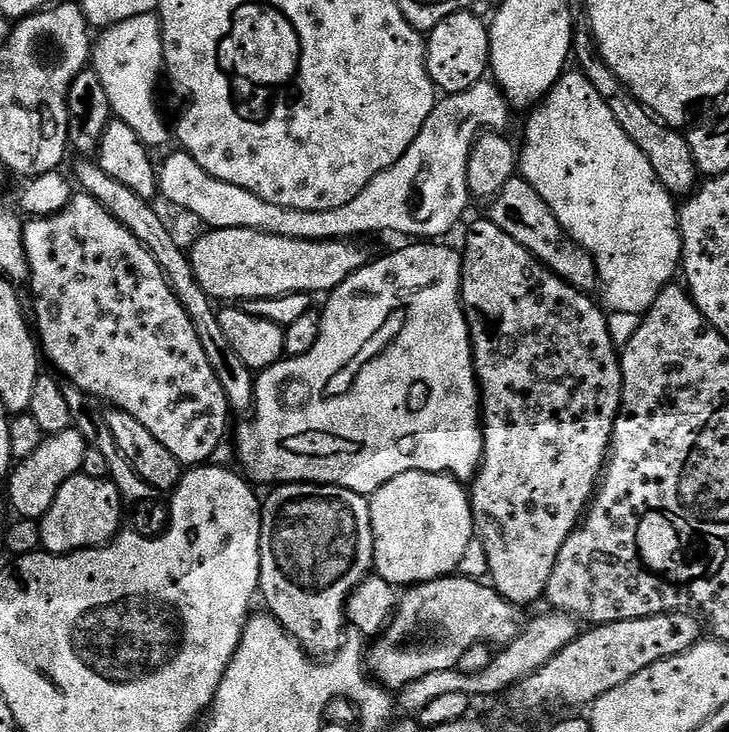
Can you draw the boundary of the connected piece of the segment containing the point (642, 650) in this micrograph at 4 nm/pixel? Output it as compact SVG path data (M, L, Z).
M663 612L646 618L634 618L626 622L610 622L589 627L588 632L581 631L570 646L558 650L550 662L546 662L537 672L530 674L525 680L520 680L508 689L506 699L508 708L518 715L524 716L527 712L540 712L547 704L584 704L591 706L598 697L622 686L622 682L630 682L634 674L642 674L646 666L654 666L654 662L662 662L666 658L674 658L702 639L702 624L691 612Z

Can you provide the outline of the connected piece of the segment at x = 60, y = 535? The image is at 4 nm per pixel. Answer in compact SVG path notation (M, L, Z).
M83 474L70 478L62 486L62 490L58 490L58 498L54 498L50 510L46 510L46 514L39 521L43 551L50 552L53 556L67 556L69 552L79 552L81 548L98 548L115 540L122 528L120 512L122 516L120 491L111 478L103 480Z

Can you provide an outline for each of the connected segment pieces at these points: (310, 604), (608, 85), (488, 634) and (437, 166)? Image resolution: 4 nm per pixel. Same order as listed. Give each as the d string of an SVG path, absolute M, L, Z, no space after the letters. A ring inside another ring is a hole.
M281 484L273 487L272 492L263 501L260 509L260 590L259 595L264 596L267 611L287 630L290 635L304 647L305 652L313 658L331 658L340 651L346 635L346 609L348 596L360 585L365 576L373 571L374 565L374 534L370 522L369 497L358 494L354 490L346 490L342 486L333 484Z
M587 27L575 29L572 38L572 56L580 63L577 64L579 71L583 72L586 78L590 78L590 86L594 86L594 90L598 90L602 102L606 102L606 106L610 106L610 111L614 113L614 119L618 121L618 126L622 126L622 130L626 130L626 134L630 134L634 146L638 146L638 150L642 150L642 154L646 154L650 166L654 166L654 174L658 174L658 182L662 182L662 186L666 186L666 190L671 192L673 197L687 197L698 184L694 154L690 154L687 135L683 131L653 118L648 109L632 97L624 83L616 77L614 70L610 70L610 66L606 66L600 48L596 45L596 37Z
M453 574L437 580L427 580L424 584L413 584L405 591L408 592L405 596L403 593L399 597L392 621L381 635L371 641L366 652L367 671L385 688L399 690L426 674L434 674L434 670L455 668L458 658L462 658L462 654L466 654L470 646L503 646L518 638L518 634L524 629L526 616L520 613L523 611L517 605L502 598L487 583L479 584L468 576L460 575Z
M483 79L474 86L470 86L470 90L462 90L461 92L453 92L445 95L434 106L434 110L430 114L430 118L426 118L426 126L422 126L422 130L418 134L418 138L414 138L412 145L406 150L406 154L402 154L402 158L398 158L398 162L394 162L394 166L390 166L386 170L382 170L382 174L378 174L366 186L366 190L362 190L362 194L358 194L358 198L350 198L350 202L346 202L346 206L338 206L334 210L294 210L293 208L283 208L282 206L274 206L274 202L266 202L266 198L258 198L258 194L250 194L250 190L242 190L242 186L234 186L230 182L222 182L218 178L214 178L210 174L206 174L206 170L202 170L202 166L198 166L198 162L194 162L194 158L190 158L190 154L183 150L175 150L161 163L158 168L158 179L160 182L159 195L165 196L170 203L176 208L181 208L184 212L189 212L192 216L197 216L202 223L208 224L209 229L213 228L249 228L250 230L258 230L266 234L274 234L280 238L298 238L299 240L348 240L349 238L360 238L356 236L368 236L371 232L397 232L400 236L408 236L404 238L419 238L424 242L436 242L447 232L452 232L456 228L456 223L464 216L464 211L470 205L470 197L468 194L468 175L466 174L466 166L470 158L470 150L474 146L476 137L481 132L504 132L508 124L508 111L510 105L508 99L504 97L504 93L500 91L495 83Z

